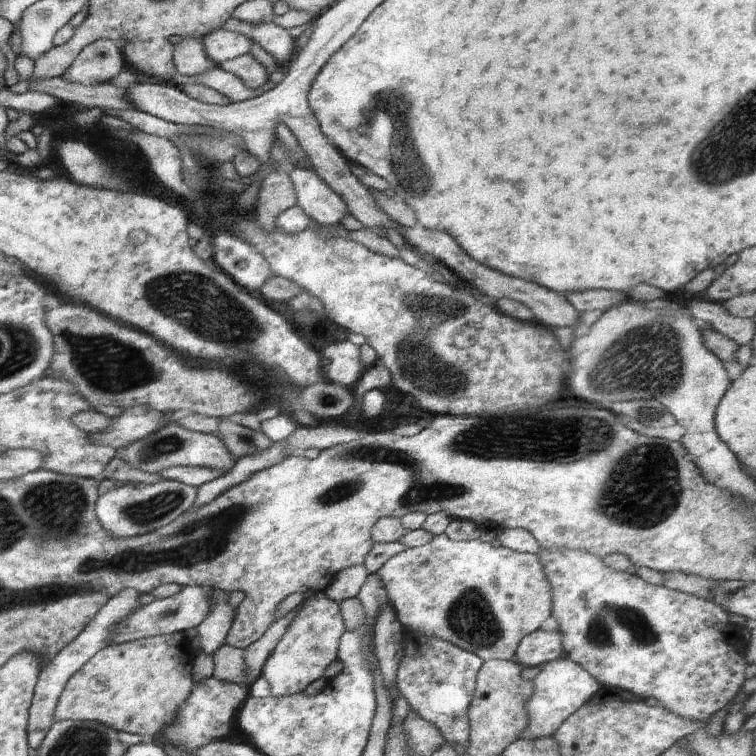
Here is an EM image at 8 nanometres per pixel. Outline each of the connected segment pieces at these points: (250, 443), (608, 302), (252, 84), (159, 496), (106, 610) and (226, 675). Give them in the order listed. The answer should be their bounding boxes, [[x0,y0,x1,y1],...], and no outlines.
[[218,418,272,460],[565,289,627,312],[218,55,268,90],[95,479,197,539],[27,589,140,752],[213,643,249,685]]

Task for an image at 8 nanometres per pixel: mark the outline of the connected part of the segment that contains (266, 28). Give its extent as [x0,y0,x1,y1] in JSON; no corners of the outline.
[223,17,295,62]

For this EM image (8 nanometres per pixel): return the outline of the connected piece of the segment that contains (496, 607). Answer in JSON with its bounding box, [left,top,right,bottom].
[376,533,552,661]

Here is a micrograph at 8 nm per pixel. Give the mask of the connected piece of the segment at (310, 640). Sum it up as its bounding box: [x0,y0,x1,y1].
[261,590,346,696]

